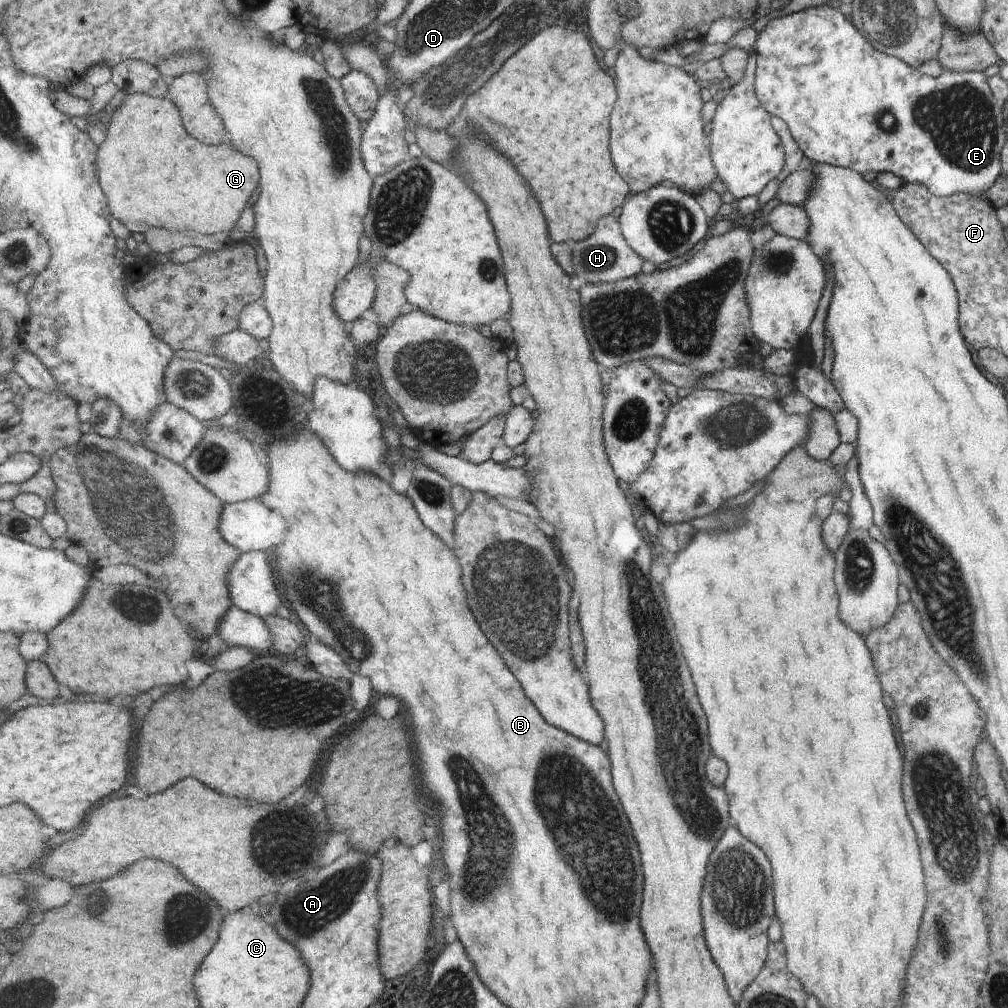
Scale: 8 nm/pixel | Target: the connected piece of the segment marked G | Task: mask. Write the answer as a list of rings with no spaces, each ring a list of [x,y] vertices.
[[[144,93],[127,94],[115,110],[106,139],[99,147],[98,166],[100,186],[108,199],[109,211],[135,236],[151,226],[195,230],[201,234],[229,233],[237,226],[261,180],[255,158],[245,156],[231,144],[209,146],[193,138],[185,129],[180,108],[175,103]]]

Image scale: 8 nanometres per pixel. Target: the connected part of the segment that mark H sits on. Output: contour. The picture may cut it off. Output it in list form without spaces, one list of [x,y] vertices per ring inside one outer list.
[[[612,215],[603,218],[597,226],[596,233],[586,240],[569,241],[567,244],[572,249],[574,276],[583,278],[589,285],[617,283],[637,277],[646,260],[628,244],[622,232],[620,218]]]

